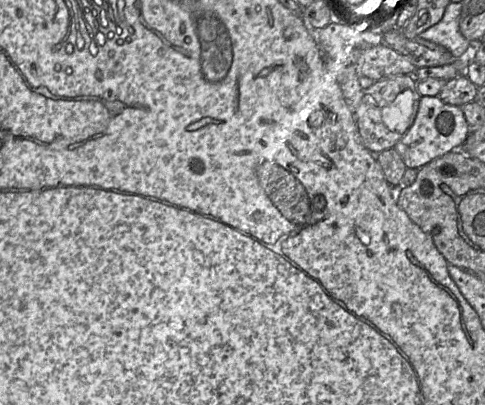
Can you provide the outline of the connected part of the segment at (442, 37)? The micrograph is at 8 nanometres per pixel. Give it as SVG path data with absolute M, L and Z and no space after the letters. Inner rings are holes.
M450 1L441 19L433 25L422 28L417 35L443 46L455 59L466 59L468 56L469 38L458 28L457 2Z

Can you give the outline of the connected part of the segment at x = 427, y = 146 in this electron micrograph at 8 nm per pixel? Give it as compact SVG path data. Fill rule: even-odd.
M420 95L417 112L394 148L408 168L420 168L434 158L462 147L469 126L459 106L444 103L439 96Z

